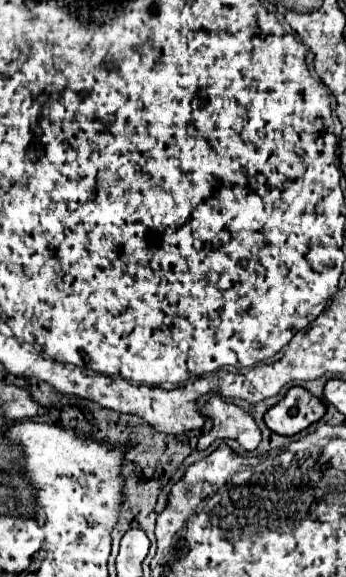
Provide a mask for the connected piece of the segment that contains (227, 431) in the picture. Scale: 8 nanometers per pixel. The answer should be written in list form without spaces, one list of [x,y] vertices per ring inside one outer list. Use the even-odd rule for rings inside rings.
[[[214,395],[210,399],[204,413],[208,413],[208,417],[214,419],[214,427],[210,433],[200,437],[198,451],[208,449],[210,443],[214,443],[216,439],[236,439],[246,451],[254,451],[262,441],[260,429],[252,415],[248,415],[234,403],[224,401],[220,395]]]

